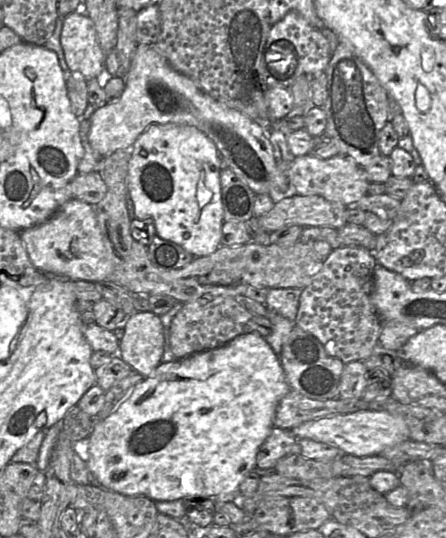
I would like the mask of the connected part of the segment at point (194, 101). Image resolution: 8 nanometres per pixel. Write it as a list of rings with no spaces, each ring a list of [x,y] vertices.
[[[137,45],[125,75],[122,95],[96,108],[89,122],[89,143],[99,157],[105,157],[116,150],[130,149],[151,124],[195,126],[214,142],[228,167],[254,193],[268,193],[274,203],[295,194],[291,191],[287,176],[277,166],[266,123],[253,120],[204,93],[190,77],[175,70],[151,45]]]

